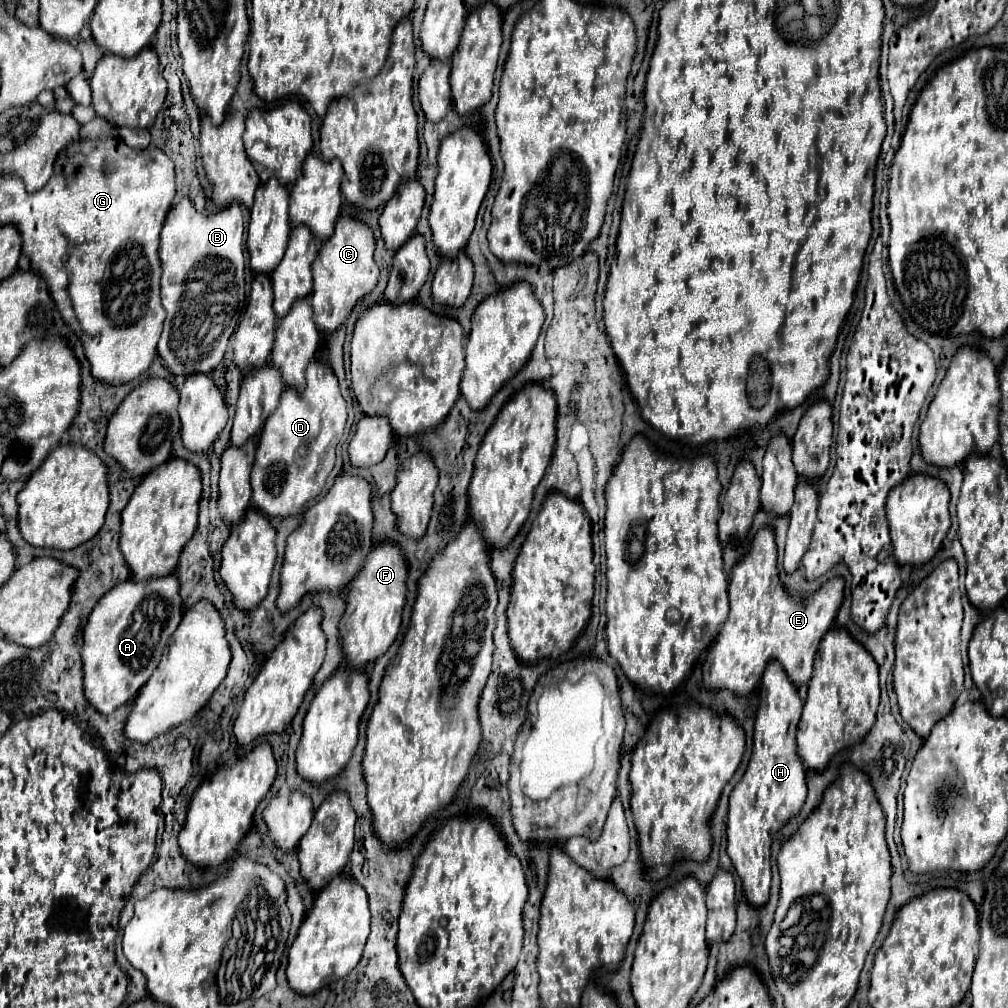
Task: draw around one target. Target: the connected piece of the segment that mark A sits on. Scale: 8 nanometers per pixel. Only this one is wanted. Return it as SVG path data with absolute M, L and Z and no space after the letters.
M174 574L120 582L98 600L82 632L84 694L98 712L110 714L140 692L182 622L182 614L180 582Z

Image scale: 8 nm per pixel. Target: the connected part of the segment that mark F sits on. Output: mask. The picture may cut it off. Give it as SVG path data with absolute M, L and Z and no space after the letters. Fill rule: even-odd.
M376 542L364 560L364 568L348 584L346 592L346 612L340 620L340 636L346 660L354 668L364 668L382 656L400 630L402 608L406 602L406 576L408 564L396 542Z

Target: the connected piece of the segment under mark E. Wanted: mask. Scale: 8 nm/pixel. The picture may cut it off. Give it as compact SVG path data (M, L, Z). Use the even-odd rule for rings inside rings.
M764 526L754 536L750 550L730 574L730 616L706 652L702 666L706 688L728 688L738 696L750 694L762 678L768 660L778 660L788 678L798 686L810 680L812 662L822 636L832 628L842 604L844 580L832 578L808 598L798 598L780 584L776 568L774 528Z

